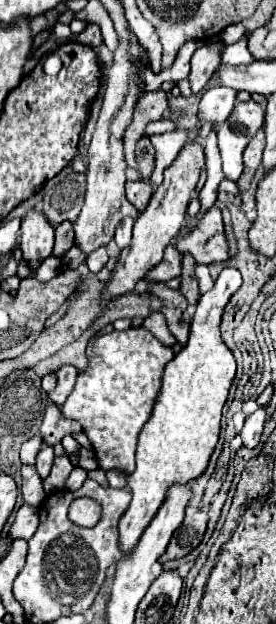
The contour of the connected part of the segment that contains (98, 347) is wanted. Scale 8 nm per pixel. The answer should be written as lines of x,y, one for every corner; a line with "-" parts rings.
144,326
138,328
128,328
124,332
114,330
112,334
102,334
90,340
90,346
86,350
88,358
88,368
78,374
76,386
68,400
62,406
64,418
76,420
82,424
84,434
88,436
100,470
120,470
124,474
132,474
136,467
135,454
138,434
146,420
150,418
154,400
160,390
160,378
164,366
174,358
174,350
160,344

